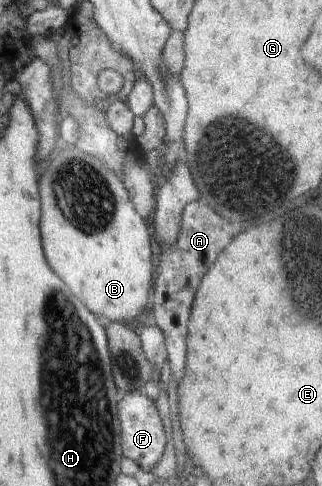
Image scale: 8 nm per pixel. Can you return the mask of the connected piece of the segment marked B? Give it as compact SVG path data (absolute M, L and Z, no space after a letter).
M65 145L65 150L47 164L39 178L41 194L41 240L43 252L51 270L71 288L71 292L95 314L105 316L111 322L131 326L141 322L141 315L150 306L156 271L156 249L153 244L150 223L143 220L119 178L107 168L101 158L89 156L76 146Z

